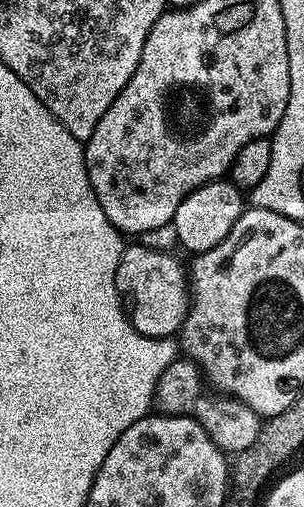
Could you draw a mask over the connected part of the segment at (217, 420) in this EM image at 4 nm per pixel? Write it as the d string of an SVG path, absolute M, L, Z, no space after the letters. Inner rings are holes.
M184 356L177 357L175 362L168 365L166 372L158 376L154 406L161 415L192 418L198 424L202 424L206 436L210 436L212 443L228 456L241 454L243 450L250 448L250 444L258 440L258 432L262 425L261 415L256 414L237 398L217 396L210 392L199 367Z

